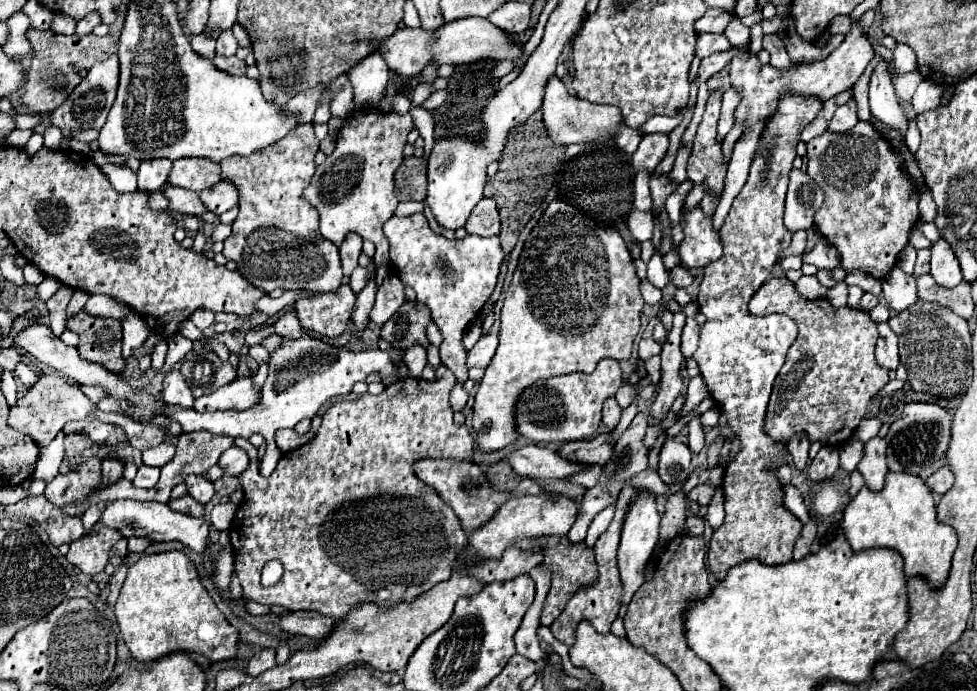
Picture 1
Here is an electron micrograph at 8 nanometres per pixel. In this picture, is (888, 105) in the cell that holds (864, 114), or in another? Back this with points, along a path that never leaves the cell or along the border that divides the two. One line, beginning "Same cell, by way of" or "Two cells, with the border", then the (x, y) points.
Two cells, with the border (872, 66), (873, 71), (871, 72), (869, 78), (868, 87), (870, 96), (870, 111), (872, 112), (873, 116)

